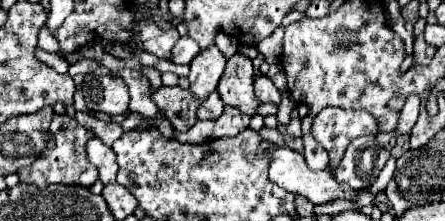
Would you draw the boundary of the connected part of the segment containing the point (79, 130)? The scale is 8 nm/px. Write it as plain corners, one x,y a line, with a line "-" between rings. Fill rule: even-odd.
56,114
54,116
54,120
50,122
50,134
54,136
54,148
48,148
46,152
42,152
42,156
38,160
34,160
34,164
20,168
16,172
20,176
20,180
24,184
34,184
36,188
44,188
48,184
66,184
66,186
90,188
98,180
98,170
86,158
86,142
90,138
94,138
96,134
68,114

